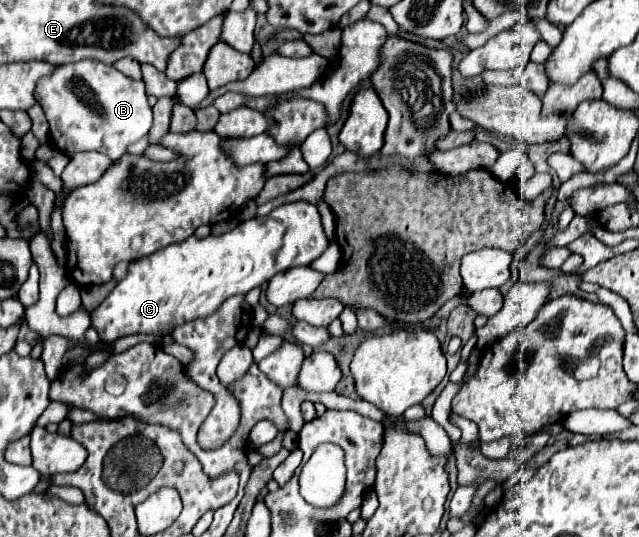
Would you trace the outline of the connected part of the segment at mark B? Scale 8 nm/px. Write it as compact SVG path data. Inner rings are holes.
M77 61L59 65L53 75L39 81L37 95L51 125L53 145L67 155L73 155L77 151L99 151L111 159L119 159L119 155L123 155L131 143L143 139L149 133L153 123L153 111L147 103L143 81L135 81L119 73L115 67L99 61Z

